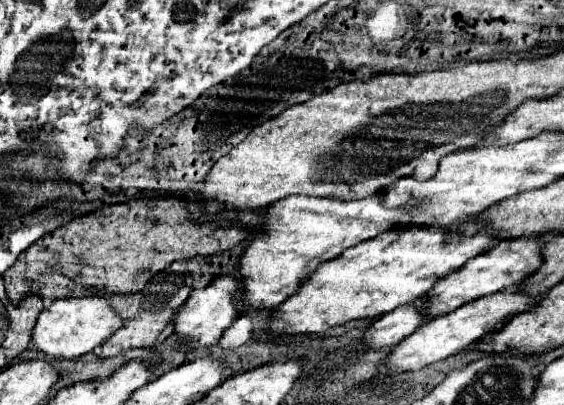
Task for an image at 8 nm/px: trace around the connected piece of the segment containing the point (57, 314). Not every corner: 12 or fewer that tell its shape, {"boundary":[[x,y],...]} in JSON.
{"boundary":[[106,296],[60,298],[40,312],[32,342],[78,358],[122,318]]}

